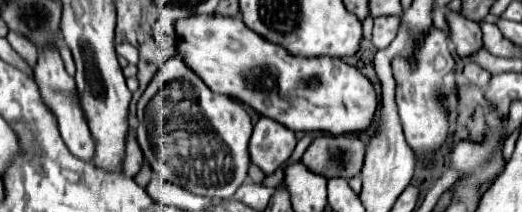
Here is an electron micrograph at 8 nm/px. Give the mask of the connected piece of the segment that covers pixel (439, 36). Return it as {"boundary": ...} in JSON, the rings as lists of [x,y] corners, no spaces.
{"boundary":[[[430,27],[426,43],[418,47],[418,63],[414,63],[414,67],[410,67],[410,63],[402,63],[402,59],[394,59],[394,79],[398,79],[398,91],[396,91],[398,115],[404,127],[406,141],[414,149],[418,159],[428,159],[432,151],[446,141],[448,135],[448,113],[446,107],[440,103],[440,95],[448,91],[444,85],[444,77],[454,67],[448,41],[450,39],[442,29]]]}

